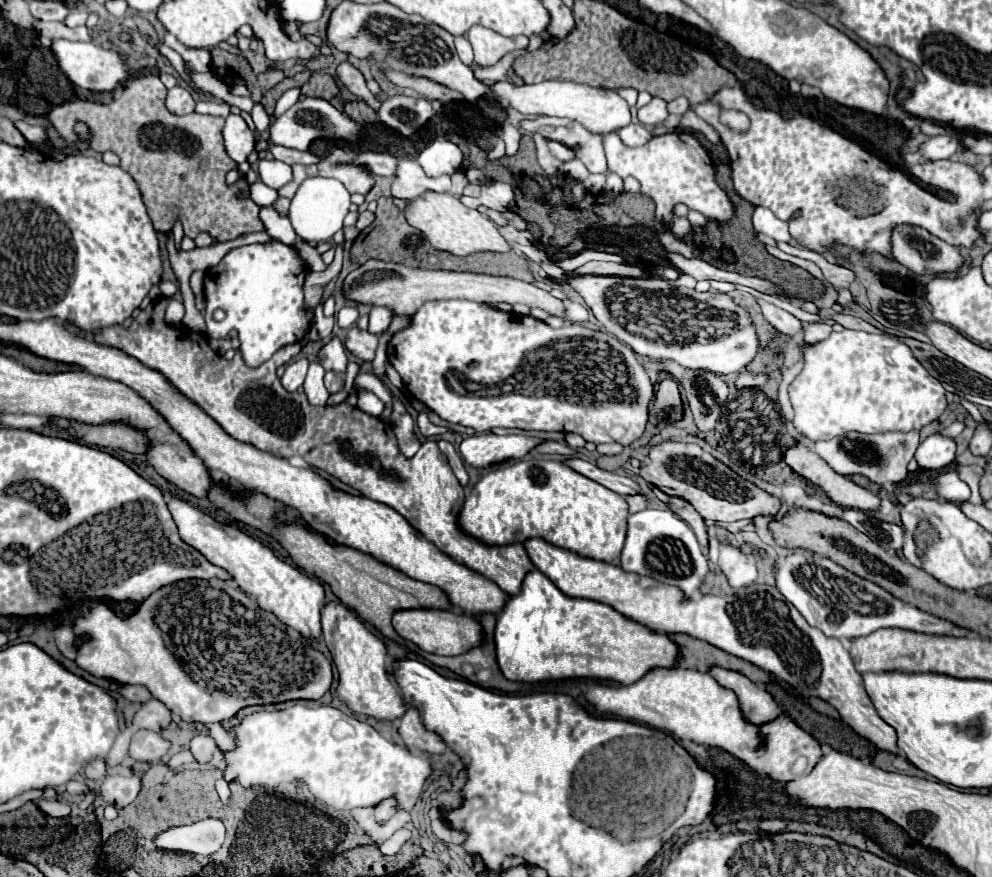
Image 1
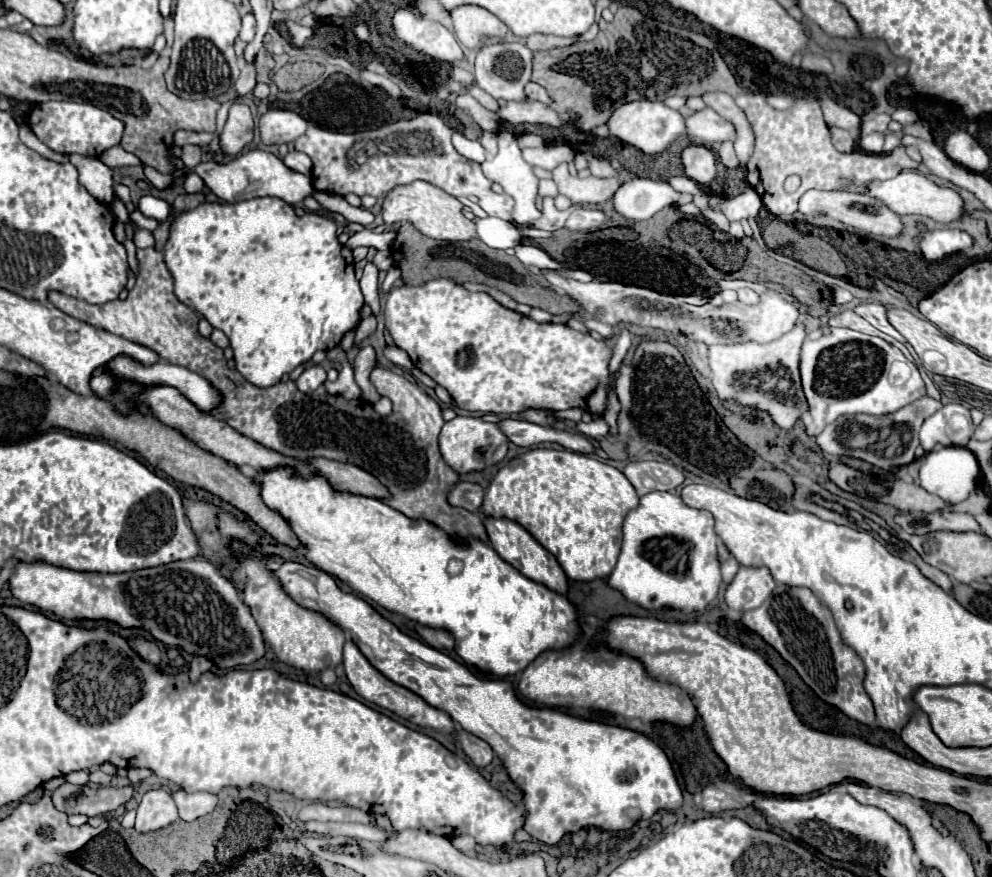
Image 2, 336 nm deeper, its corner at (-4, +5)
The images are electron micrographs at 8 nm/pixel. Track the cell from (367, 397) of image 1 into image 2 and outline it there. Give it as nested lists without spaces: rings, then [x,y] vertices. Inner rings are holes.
[[[458,482],[452,488],[452,492],[448,494],[448,502],[452,506],[460,506],[460,508],[466,508],[470,512],[478,512],[480,504],[482,504],[482,496],[484,496],[484,490],[480,484]]]

